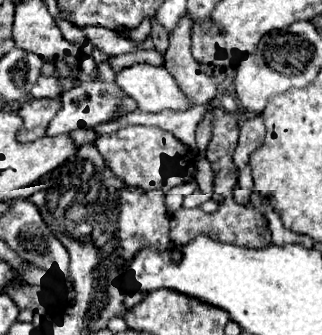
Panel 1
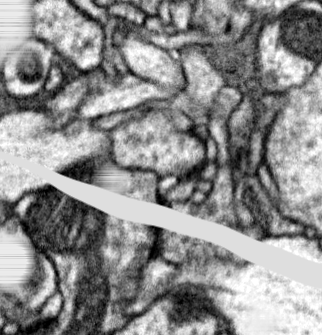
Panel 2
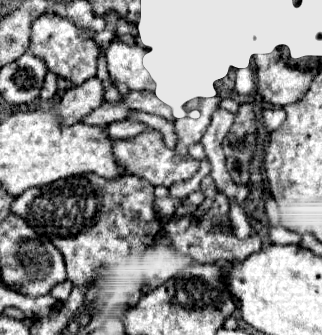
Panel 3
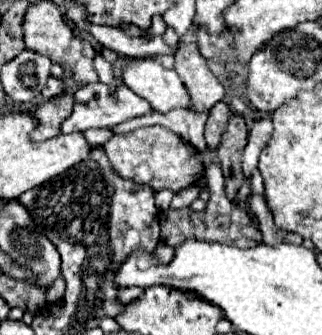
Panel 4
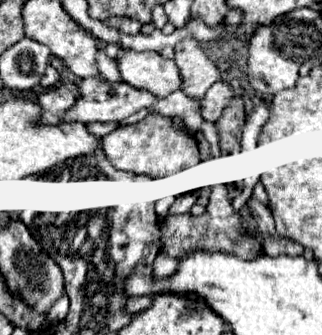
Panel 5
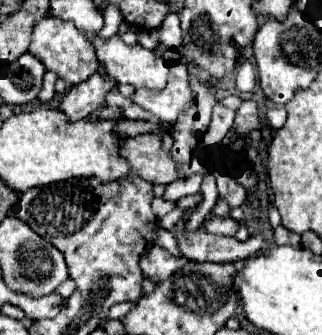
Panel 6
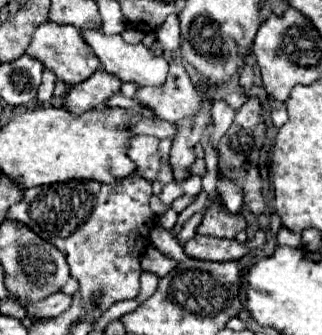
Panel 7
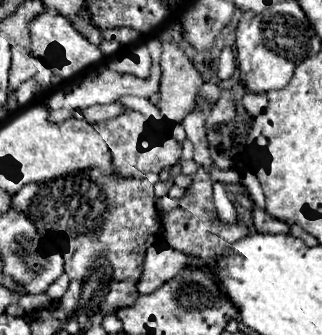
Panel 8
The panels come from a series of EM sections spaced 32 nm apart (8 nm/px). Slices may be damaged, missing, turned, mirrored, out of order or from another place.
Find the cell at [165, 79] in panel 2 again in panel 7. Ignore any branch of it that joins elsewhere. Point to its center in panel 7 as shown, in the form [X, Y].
[133, 63]

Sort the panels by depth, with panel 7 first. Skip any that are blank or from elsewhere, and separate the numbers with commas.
7, 6, 3, 8, 2, 5, 4, 1

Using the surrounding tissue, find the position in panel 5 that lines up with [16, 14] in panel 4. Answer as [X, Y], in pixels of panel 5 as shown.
[14, 1]

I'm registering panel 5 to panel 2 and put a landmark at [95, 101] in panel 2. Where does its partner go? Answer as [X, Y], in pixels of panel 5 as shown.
[90, 107]

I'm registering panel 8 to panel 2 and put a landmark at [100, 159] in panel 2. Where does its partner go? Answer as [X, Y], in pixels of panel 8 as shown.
[98, 166]

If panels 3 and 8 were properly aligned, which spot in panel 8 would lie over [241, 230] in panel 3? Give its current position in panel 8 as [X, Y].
[226, 215]

